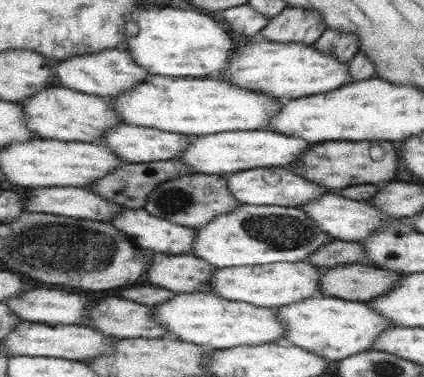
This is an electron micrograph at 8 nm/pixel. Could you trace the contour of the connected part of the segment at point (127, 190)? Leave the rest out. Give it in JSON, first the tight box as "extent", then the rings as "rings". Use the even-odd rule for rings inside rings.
{"extent":[88,159,196,209],"rings":[[[174,159],[140,164],[130,164],[122,161],[108,175],[92,181],[88,189],[90,192],[94,192],[94,194],[100,196],[103,200],[109,201],[117,206],[129,209],[140,209],[144,206],[147,194],[156,185],[160,185],[160,183],[174,177],[179,177],[180,175],[194,175],[194,173],[196,172],[192,172],[188,166],[184,166],[184,164],[180,164],[178,160]]]}

